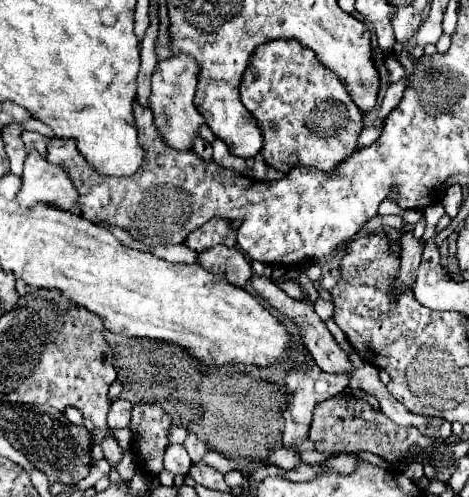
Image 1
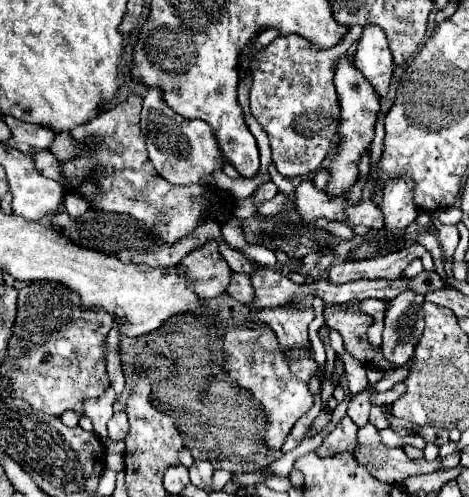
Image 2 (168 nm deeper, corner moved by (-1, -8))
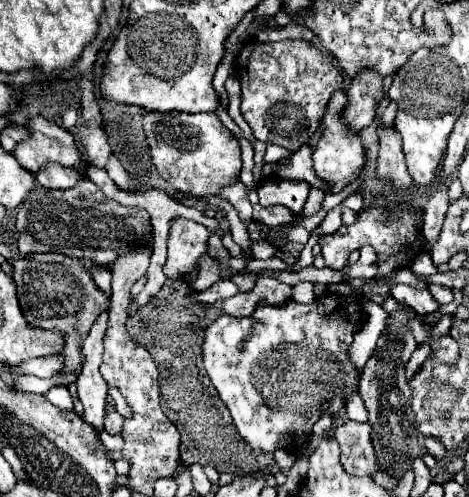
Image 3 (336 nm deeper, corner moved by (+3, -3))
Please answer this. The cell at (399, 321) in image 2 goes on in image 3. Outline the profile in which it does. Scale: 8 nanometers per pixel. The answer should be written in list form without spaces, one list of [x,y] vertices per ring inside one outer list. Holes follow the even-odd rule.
[[[404,305],[404,311],[396,311],[390,315],[388,329],[380,335],[374,353],[366,361],[360,377],[360,395],[368,409],[368,423],[372,427],[372,445],[378,461],[378,469],[400,479],[406,471],[412,469],[412,461],[416,457],[422,457],[424,453],[424,437],[420,435],[418,427],[414,425],[414,411],[410,409],[410,397],[412,389],[406,379],[406,363],[410,361],[410,355],[418,347],[410,329],[408,321],[416,317],[414,311],[410,311]]]

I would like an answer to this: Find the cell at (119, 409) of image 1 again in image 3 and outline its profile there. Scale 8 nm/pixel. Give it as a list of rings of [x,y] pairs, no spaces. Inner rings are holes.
[[[112,411],[112,413],[108,413],[106,419],[104,419],[104,429],[106,429],[110,435],[116,435],[116,433],[122,431],[122,423],[124,423],[124,419],[120,417],[120,413]]]

